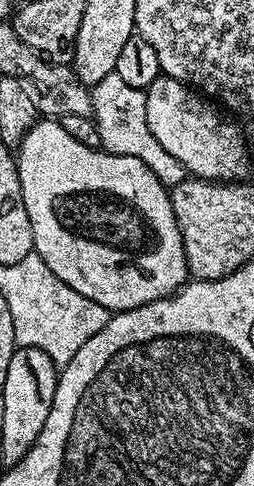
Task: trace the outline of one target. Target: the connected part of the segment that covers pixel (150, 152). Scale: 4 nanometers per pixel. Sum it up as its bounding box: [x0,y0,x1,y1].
[92,71,187,186]

